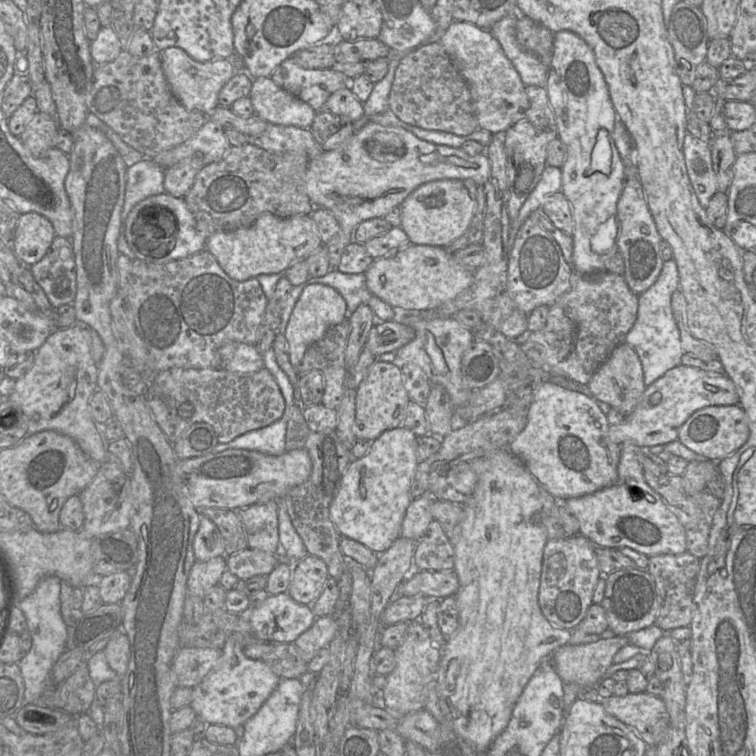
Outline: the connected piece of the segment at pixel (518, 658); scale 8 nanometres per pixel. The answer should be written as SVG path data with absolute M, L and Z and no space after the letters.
M500 449L483 457L469 461L471 468L477 475L477 484L473 494L464 506L464 517L455 526L451 543L454 548L454 571L459 580L459 588L453 595L458 606L458 627L454 634L446 637L447 641L441 650L440 663L437 670L437 693L440 708L449 719L451 726L458 737L467 742L477 753L488 750L495 738L506 728L511 717L512 710L521 695L524 687L541 663L548 659L553 651L561 645L569 643L572 631L558 628L551 624L541 612L538 604L538 592L542 570L544 546L548 540L547 531L541 521L542 498L539 483L527 470L526 466L514 457L508 449Z

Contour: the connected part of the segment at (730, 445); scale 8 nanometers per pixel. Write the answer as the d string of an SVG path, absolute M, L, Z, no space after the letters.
M739 404L714 405L694 412L680 427L678 440L693 452L718 463L745 444L749 434L747 417Z

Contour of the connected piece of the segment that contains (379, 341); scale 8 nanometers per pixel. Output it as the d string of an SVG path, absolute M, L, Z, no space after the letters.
M376 321L371 328L365 348L375 357L393 352L409 343L415 337L415 330L407 325L391 321Z

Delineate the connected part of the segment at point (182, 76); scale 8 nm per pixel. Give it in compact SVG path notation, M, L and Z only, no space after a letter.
M175 46L163 50L160 53L160 58L172 94L188 110L201 113L210 113L218 106L220 90L236 73L235 67L229 59L198 62L183 49Z

